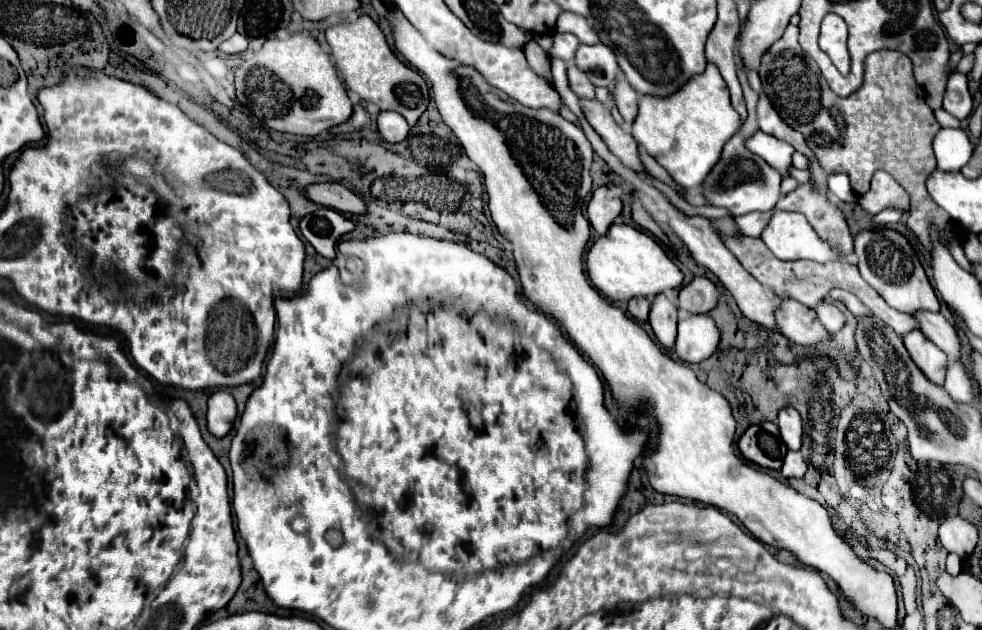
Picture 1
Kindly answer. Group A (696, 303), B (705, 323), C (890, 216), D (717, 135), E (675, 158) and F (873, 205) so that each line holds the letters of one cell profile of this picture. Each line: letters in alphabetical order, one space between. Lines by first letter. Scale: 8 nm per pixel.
A
B
C
D E
F

